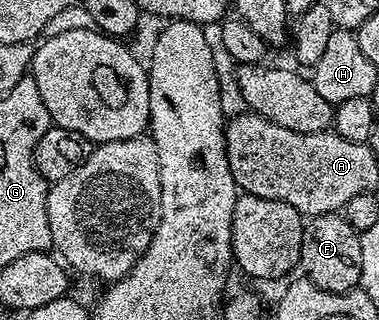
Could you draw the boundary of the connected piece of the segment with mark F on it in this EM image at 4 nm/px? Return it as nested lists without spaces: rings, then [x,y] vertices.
[[[344,214],[315,215],[305,223],[299,267],[304,278],[310,279],[319,289],[331,293],[352,291],[360,284],[363,269],[361,237]]]

